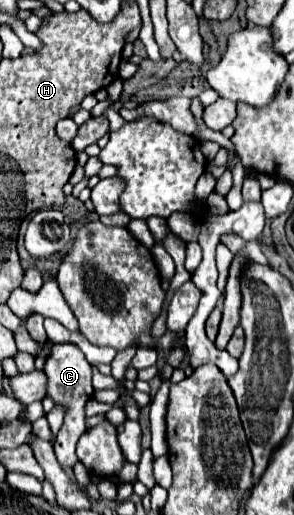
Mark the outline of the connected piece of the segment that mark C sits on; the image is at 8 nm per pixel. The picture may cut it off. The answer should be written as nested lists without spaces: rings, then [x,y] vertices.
[[[55,344],[47,362],[45,362],[45,376],[47,376],[47,396],[65,408],[65,420],[63,426],[57,434],[55,440],[55,456],[59,460],[61,466],[69,466],[73,468],[73,464],[77,462],[77,454],[75,454],[75,446],[77,440],[81,438],[81,434],[87,430],[85,428],[85,404],[87,400],[93,396],[93,386],[91,386],[91,364],[85,360],[83,352],[73,346],[73,344]]]

